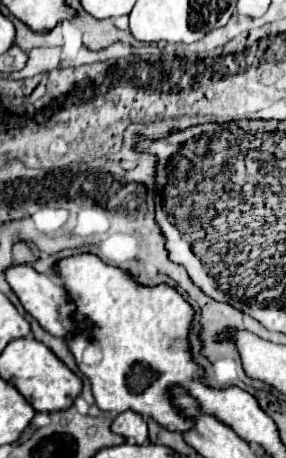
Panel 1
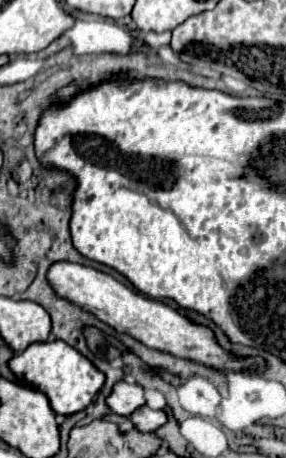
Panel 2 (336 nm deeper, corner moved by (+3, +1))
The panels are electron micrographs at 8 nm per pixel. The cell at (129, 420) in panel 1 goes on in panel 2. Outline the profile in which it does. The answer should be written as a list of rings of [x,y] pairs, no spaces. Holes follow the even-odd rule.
[[[144,405],[144,407],[136,409],[130,415],[130,421],[134,423],[134,427],[140,433],[152,433],[152,431],[156,431],[158,427],[162,427],[166,423],[166,413],[164,411],[152,411]]]

